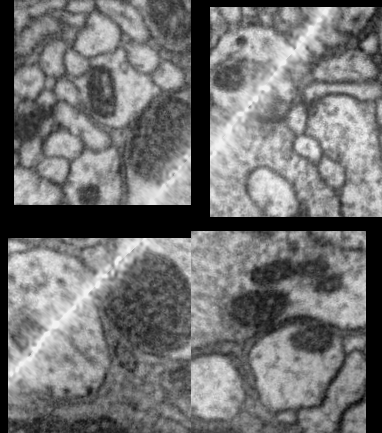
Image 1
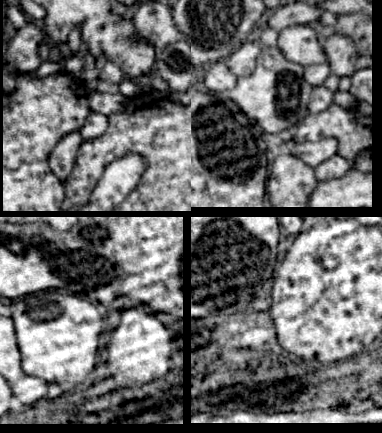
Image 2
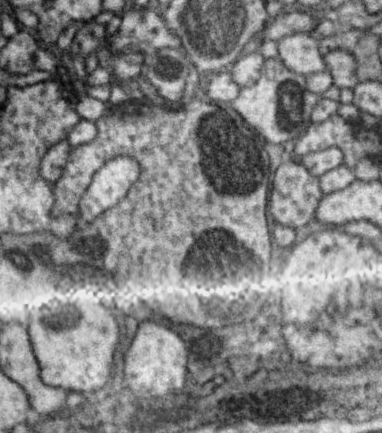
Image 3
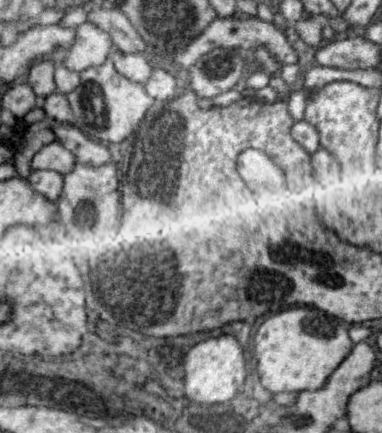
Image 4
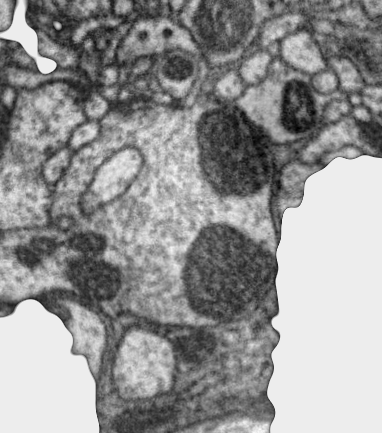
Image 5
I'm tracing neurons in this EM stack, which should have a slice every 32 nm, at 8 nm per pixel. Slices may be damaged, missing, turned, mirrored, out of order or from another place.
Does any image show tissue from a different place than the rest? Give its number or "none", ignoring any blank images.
none

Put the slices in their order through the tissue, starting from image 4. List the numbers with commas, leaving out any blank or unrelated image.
4, 1, 5, 3, 2

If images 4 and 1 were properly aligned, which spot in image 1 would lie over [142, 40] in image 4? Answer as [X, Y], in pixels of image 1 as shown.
[153, 32]

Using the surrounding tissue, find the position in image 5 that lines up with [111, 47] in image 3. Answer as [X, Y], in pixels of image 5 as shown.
[123, 49]

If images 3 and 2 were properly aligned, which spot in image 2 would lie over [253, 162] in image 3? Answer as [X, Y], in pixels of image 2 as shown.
[250, 152]

